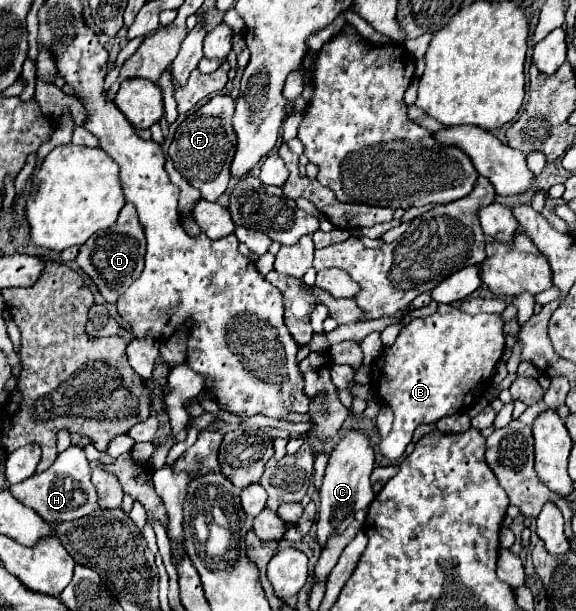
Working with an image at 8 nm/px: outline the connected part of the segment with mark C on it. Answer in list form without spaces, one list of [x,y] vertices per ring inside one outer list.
[[[348,431],[336,445],[320,487],[320,511],[316,521],[316,527],[318,527],[316,539],[320,547],[326,547],[332,535],[340,535],[342,531],[346,531],[346,527],[354,521],[354,511],[368,509],[368,505],[374,501],[376,495],[370,483],[372,469],[374,469],[374,451],[366,435],[360,431]]]

